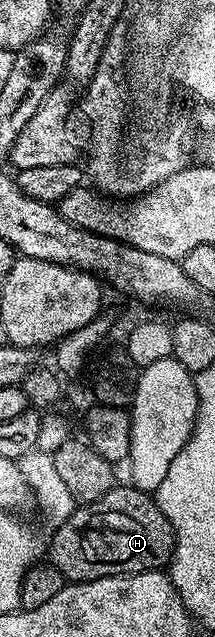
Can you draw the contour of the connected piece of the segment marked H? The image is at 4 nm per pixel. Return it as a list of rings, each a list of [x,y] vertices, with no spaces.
[[[115,485],[99,501],[78,506],[61,523],[56,524],[53,544],[47,547],[47,555],[53,566],[63,573],[69,583],[90,583],[96,579],[108,579],[111,575],[133,575],[137,571],[159,571],[169,566],[173,547],[177,543],[171,529],[171,521],[163,517],[156,498],[150,492],[140,491],[132,485]]]

